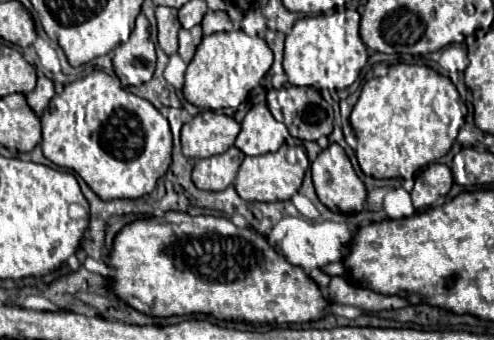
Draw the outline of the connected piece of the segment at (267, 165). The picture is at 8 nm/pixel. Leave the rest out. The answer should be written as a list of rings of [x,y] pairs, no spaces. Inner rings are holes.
[[[281,146],[277,152],[261,154],[261,156],[245,156],[237,178],[235,190],[243,200],[257,200],[257,202],[279,202],[289,200],[301,188],[304,175],[310,167],[310,161],[303,146]]]

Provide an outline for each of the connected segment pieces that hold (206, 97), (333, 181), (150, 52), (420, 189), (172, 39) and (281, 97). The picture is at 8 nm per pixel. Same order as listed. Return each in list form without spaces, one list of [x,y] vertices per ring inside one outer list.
[[[241,30],[215,32],[203,36],[185,72],[183,96],[187,102],[199,108],[209,110],[237,108],[247,98],[247,94],[259,86],[261,78],[271,68],[271,64],[273,64],[273,52],[269,52],[269,46],[259,36],[251,38]]]
[[[329,144],[317,160],[311,164],[313,184],[319,200],[333,212],[361,212],[367,202],[367,190],[361,178],[355,174],[345,150],[339,144]]]
[[[139,14],[131,38],[115,48],[115,74],[123,86],[141,86],[153,78],[155,58],[155,44],[149,38],[149,20],[145,14]]]
[[[431,164],[421,170],[415,178],[415,188],[411,190],[413,206],[425,208],[431,206],[437,198],[445,196],[453,186],[451,170],[445,164]]]
[[[157,6],[157,26],[159,26],[159,46],[161,50],[171,56],[177,54],[177,34],[181,30],[181,24],[177,20],[177,10],[167,6]]]
[[[282,87],[282,90],[267,91],[267,104],[273,117],[285,124],[289,134],[301,140],[317,140],[319,136],[329,136],[333,130],[333,108],[323,100],[315,88]]]

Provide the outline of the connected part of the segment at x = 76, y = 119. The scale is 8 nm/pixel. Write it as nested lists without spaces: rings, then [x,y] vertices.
[[[95,70],[67,84],[65,90],[57,94],[51,100],[49,108],[43,112],[41,124],[41,146],[45,158],[49,158],[61,168],[77,172],[101,200],[141,198],[153,192],[157,180],[167,172],[171,164],[171,130],[167,118],[149,100],[143,100],[121,88],[119,80],[115,76],[105,74],[103,70]]]

